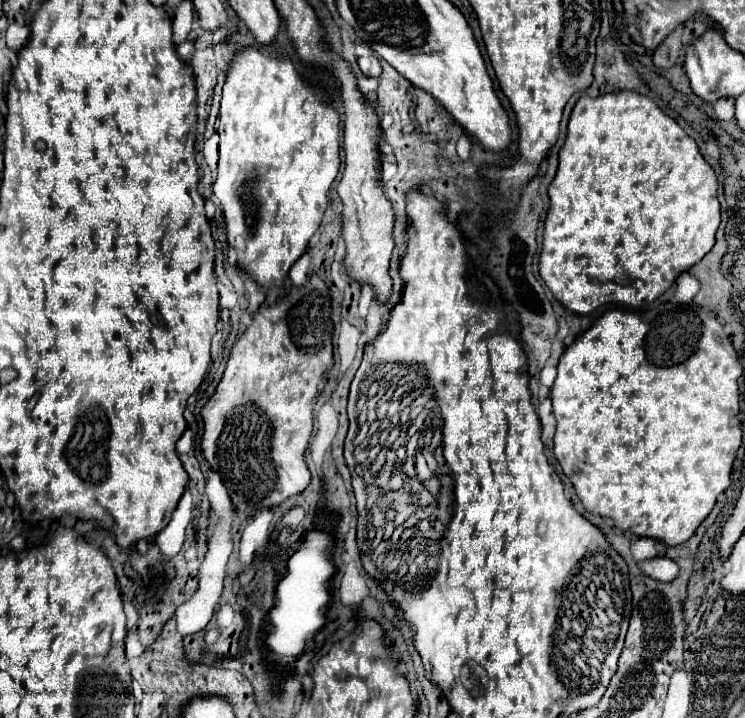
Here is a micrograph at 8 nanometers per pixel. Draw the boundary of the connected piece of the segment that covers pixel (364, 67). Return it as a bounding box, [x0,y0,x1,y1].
[358,56,382,78]

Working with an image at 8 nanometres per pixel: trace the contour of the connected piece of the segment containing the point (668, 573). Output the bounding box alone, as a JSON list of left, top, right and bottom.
[640,558,678,582]

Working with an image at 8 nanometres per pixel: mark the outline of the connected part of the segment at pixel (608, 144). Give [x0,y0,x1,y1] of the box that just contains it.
[540,90,720,314]

